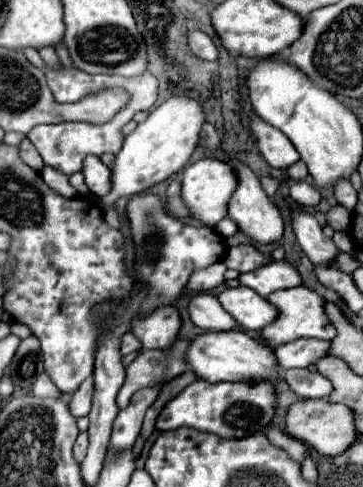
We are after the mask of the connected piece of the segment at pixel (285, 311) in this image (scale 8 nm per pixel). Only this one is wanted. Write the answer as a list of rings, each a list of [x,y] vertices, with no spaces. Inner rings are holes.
[[[303,285],[291,287],[291,289],[281,289],[281,291],[275,291],[267,301],[271,305],[275,305],[279,311],[277,319],[273,323],[269,323],[265,329],[261,329],[261,337],[271,349],[281,343],[289,343],[289,341],[301,339],[301,337],[325,339],[325,341],[333,339],[335,329],[333,329],[333,325],[329,325],[329,321],[325,321],[325,313],[321,313],[321,305],[325,303],[325,299],[319,293],[315,293],[313,289],[307,289]]]

